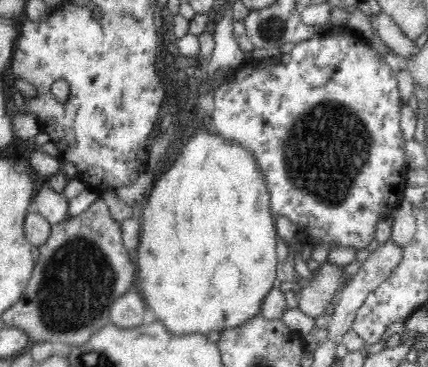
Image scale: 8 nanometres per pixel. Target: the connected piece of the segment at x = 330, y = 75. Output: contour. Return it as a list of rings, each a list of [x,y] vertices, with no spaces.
[[[336,27],[318,38],[302,40],[288,53],[280,53],[276,57],[276,64],[264,66],[239,66],[232,70],[232,74],[225,78],[220,86],[214,91],[212,102],[215,109],[209,121],[214,132],[224,141],[234,142],[235,146],[254,154],[255,162],[260,166],[261,174],[266,181],[266,190],[270,193],[269,209],[274,216],[286,216],[300,232],[304,232],[308,238],[314,240],[316,246],[328,244],[330,248],[356,248],[362,250],[368,244],[374,246],[376,224],[382,216],[386,216],[390,210],[396,208],[400,200],[400,192],[404,195],[406,188],[411,183],[411,173],[406,165],[406,150],[401,130],[401,106],[404,104],[398,91],[396,73],[390,65],[379,56],[375,50],[371,50],[363,41],[363,38],[352,33],[348,27]]]

